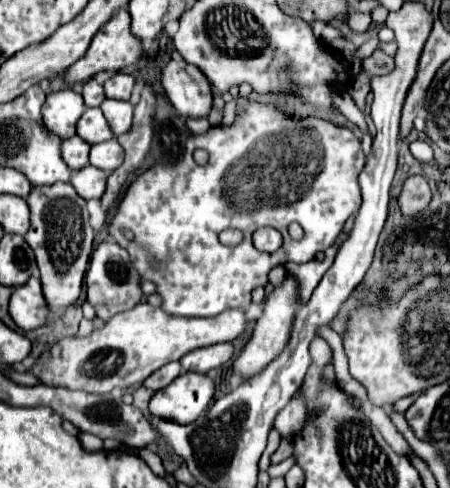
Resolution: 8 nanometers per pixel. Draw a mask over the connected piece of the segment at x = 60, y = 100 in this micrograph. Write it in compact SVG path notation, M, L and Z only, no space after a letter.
M66 88L60 92L48 94L44 106L42 106L42 120L44 126L60 136L62 140L72 138L76 134L76 122L80 120L80 114L84 112L84 100L78 92Z

